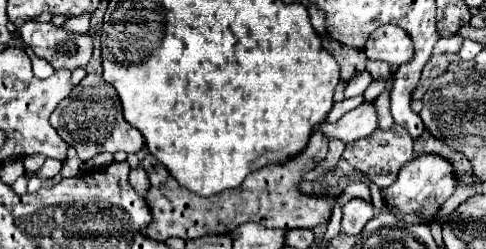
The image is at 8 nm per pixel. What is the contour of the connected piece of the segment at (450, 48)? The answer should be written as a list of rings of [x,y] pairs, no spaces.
[[[454,35],[454,37],[448,37],[448,39],[440,39],[436,43],[436,47],[434,47],[434,53],[438,53],[438,55],[442,55],[442,53],[456,53],[460,49],[462,41],[464,41],[464,37],[460,37],[460,35]]]

